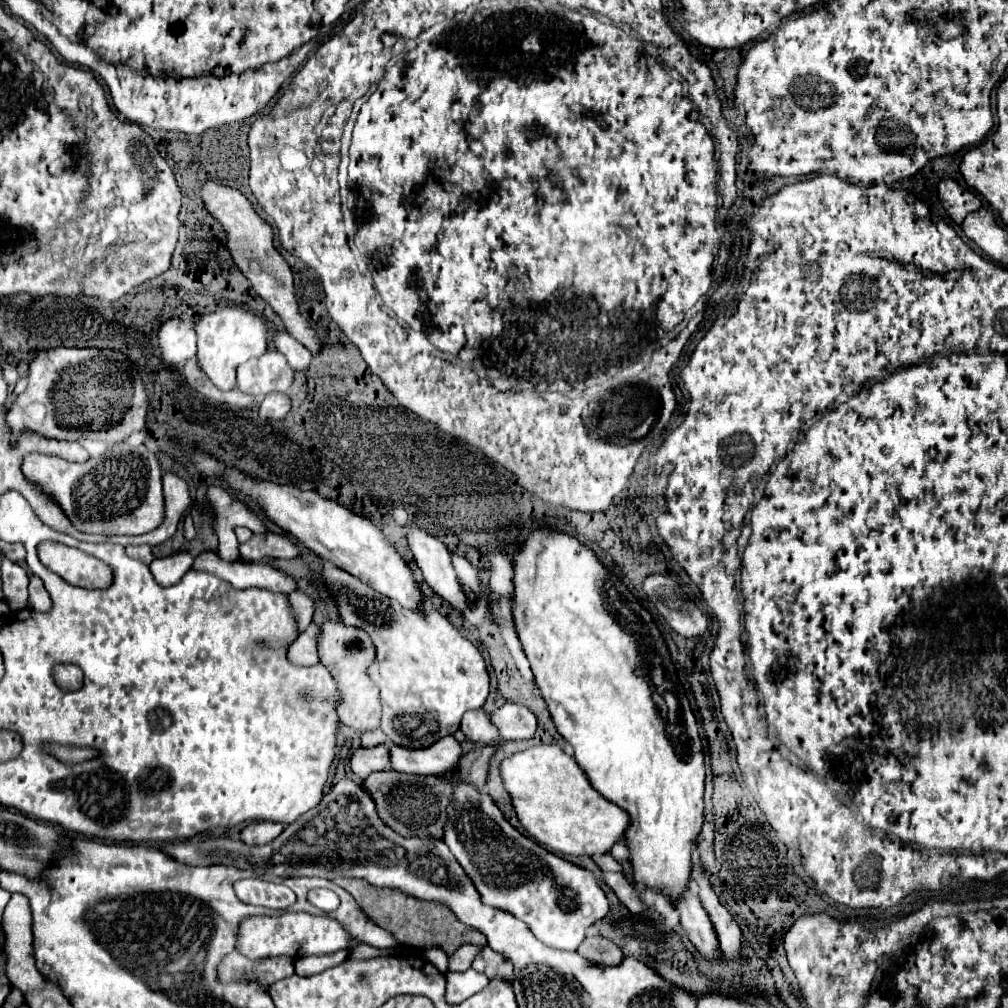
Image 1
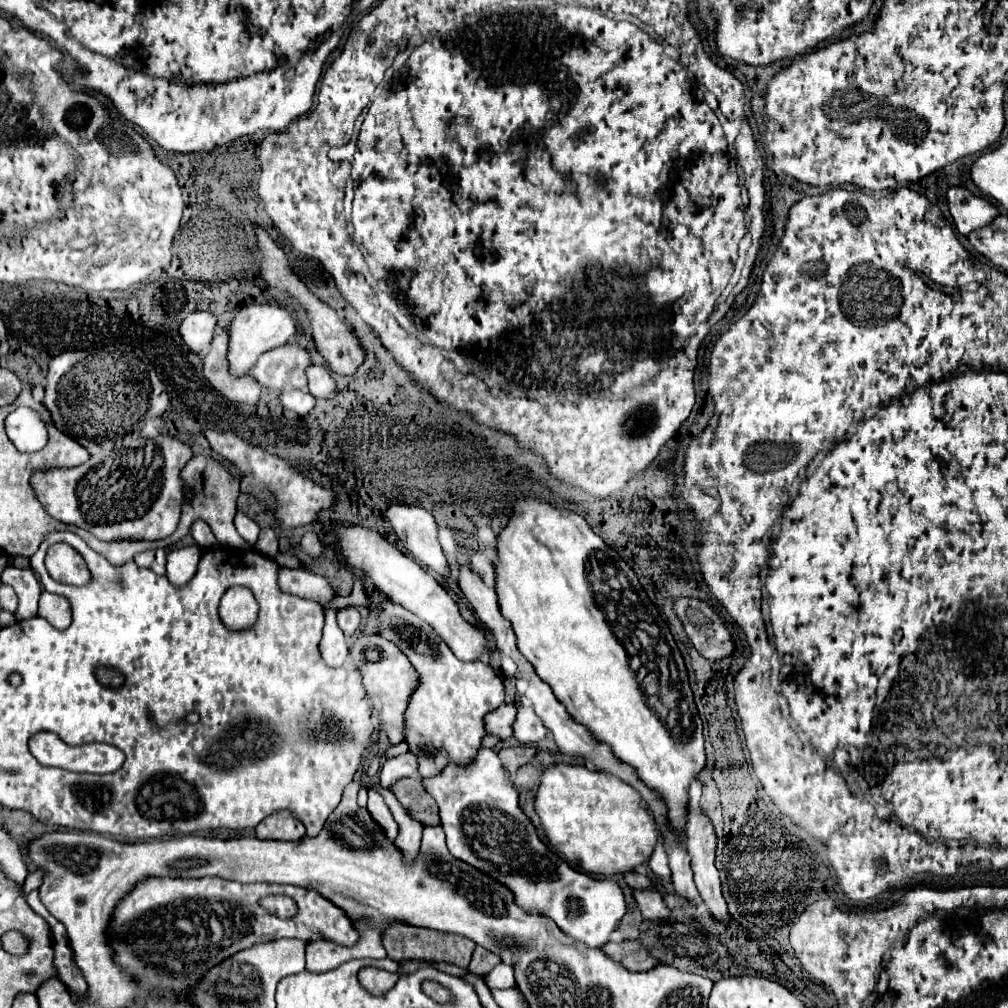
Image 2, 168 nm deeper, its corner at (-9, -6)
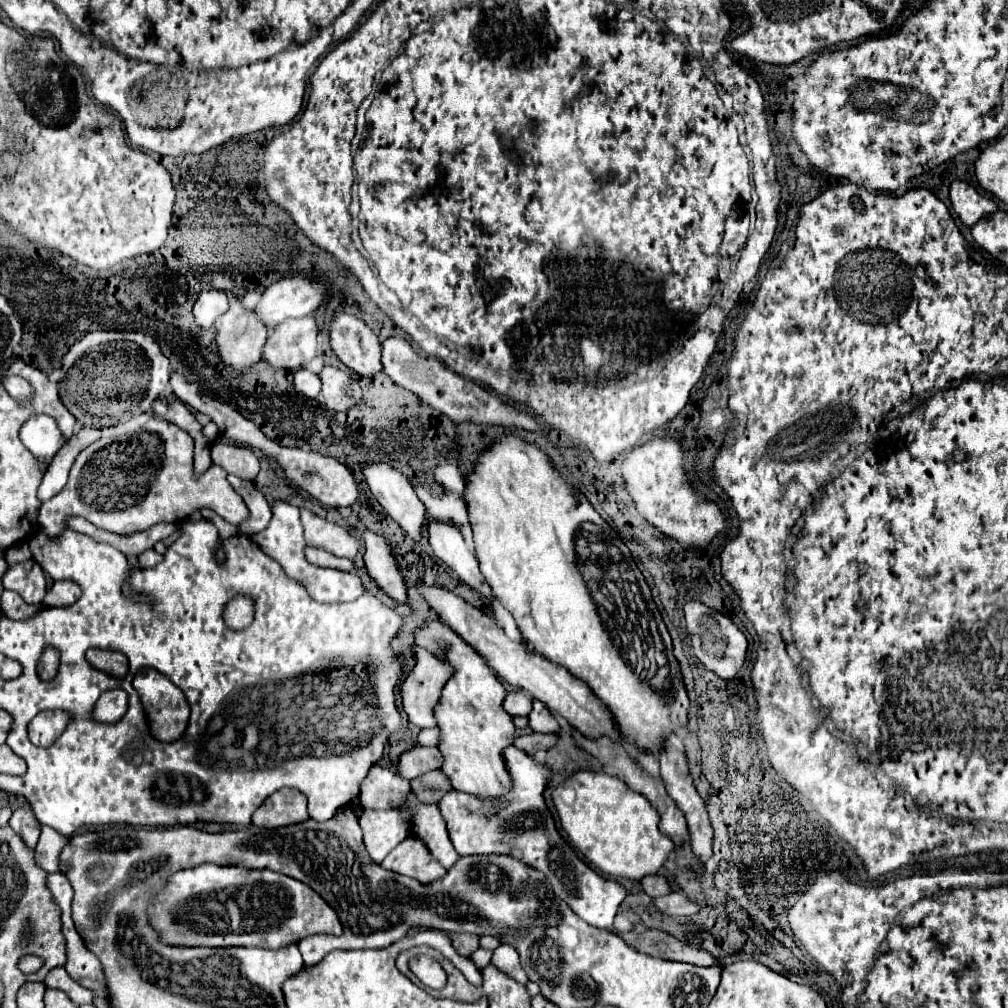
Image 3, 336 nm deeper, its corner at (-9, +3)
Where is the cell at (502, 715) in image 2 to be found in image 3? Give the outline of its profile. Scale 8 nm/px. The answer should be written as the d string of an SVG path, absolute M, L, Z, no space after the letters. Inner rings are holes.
M511 691L507 693L505 701L503 701L503 709L511 715L511 717L525 717L529 713L531 707L531 699L527 699L521 691Z

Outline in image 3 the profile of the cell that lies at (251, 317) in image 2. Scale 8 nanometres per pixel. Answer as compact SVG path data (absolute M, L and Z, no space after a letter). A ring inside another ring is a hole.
M301 275L285 277L265 289L253 313L267 329L275 329L285 319L311 315L323 303L325 291L323 283L309 281Z

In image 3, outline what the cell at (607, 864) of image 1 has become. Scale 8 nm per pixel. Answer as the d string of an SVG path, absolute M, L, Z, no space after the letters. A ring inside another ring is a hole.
M645 875L645 879L639 881L641 889L649 895L649 897L661 897L671 893L671 887L665 879L665 875Z

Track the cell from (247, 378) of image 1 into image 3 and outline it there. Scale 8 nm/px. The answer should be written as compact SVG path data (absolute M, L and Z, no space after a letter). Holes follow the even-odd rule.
M313 317L289 319L277 325L263 347L265 361L275 369L297 371L307 369L317 355L319 329Z

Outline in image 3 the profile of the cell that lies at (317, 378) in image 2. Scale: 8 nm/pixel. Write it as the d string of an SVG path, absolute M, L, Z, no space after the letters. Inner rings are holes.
M323 367L319 373L323 381L323 397L329 409L333 411L347 411L361 399L361 387L359 383L345 371L337 367Z

